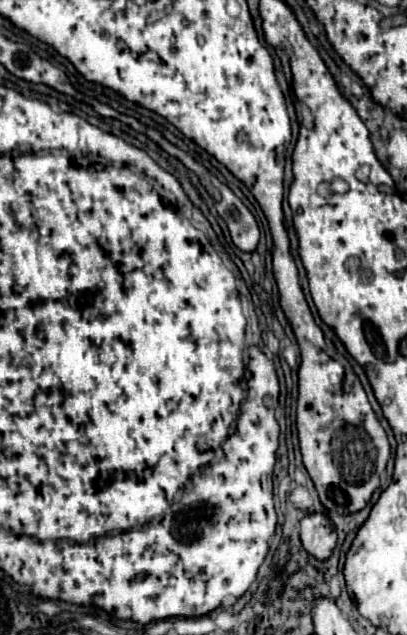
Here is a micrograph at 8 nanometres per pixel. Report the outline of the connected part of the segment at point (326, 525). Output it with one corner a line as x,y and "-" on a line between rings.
307,514
301,520
303,548
317,560
327,560
337,544
337,532
333,522
325,514

